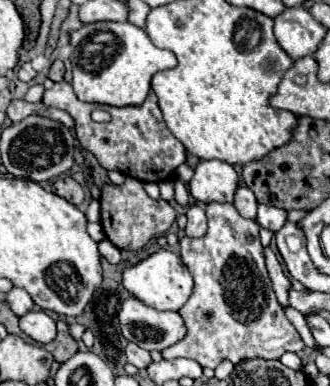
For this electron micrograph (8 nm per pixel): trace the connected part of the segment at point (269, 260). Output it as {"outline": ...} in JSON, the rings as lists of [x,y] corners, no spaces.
{"outline":[[[265,248],[265,264],[267,264],[267,272],[269,272],[269,278],[271,278],[271,282],[273,282],[273,290],[275,290],[275,294],[277,294],[277,300],[279,300],[283,306],[287,306],[287,304],[289,304],[287,292],[289,292],[289,288],[291,288],[291,282],[289,282],[289,278],[283,274],[281,264],[279,264],[279,260],[277,260],[277,256],[273,254],[271,248]]]}

